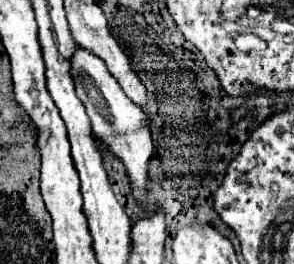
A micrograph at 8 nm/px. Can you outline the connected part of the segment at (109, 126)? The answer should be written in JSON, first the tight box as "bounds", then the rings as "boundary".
{"bounds":[71,46,153,212],"boundary":[[[77,46],[73,64],[71,64],[71,74],[75,80],[75,90],[81,102],[87,108],[87,114],[93,124],[93,134],[101,140],[107,142],[111,152],[123,162],[127,168],[127,176],[131,180],[131,194],[135,202],[147,212],[147,184],[149,184],[149,160],[153,156],[153,140],[151,140],[151,130],[147,126],[143,110],[133,104],[121,90],[119,82],[109,74],[105,68],[103,60],[93,56],[91,52],[83,50]]]}

